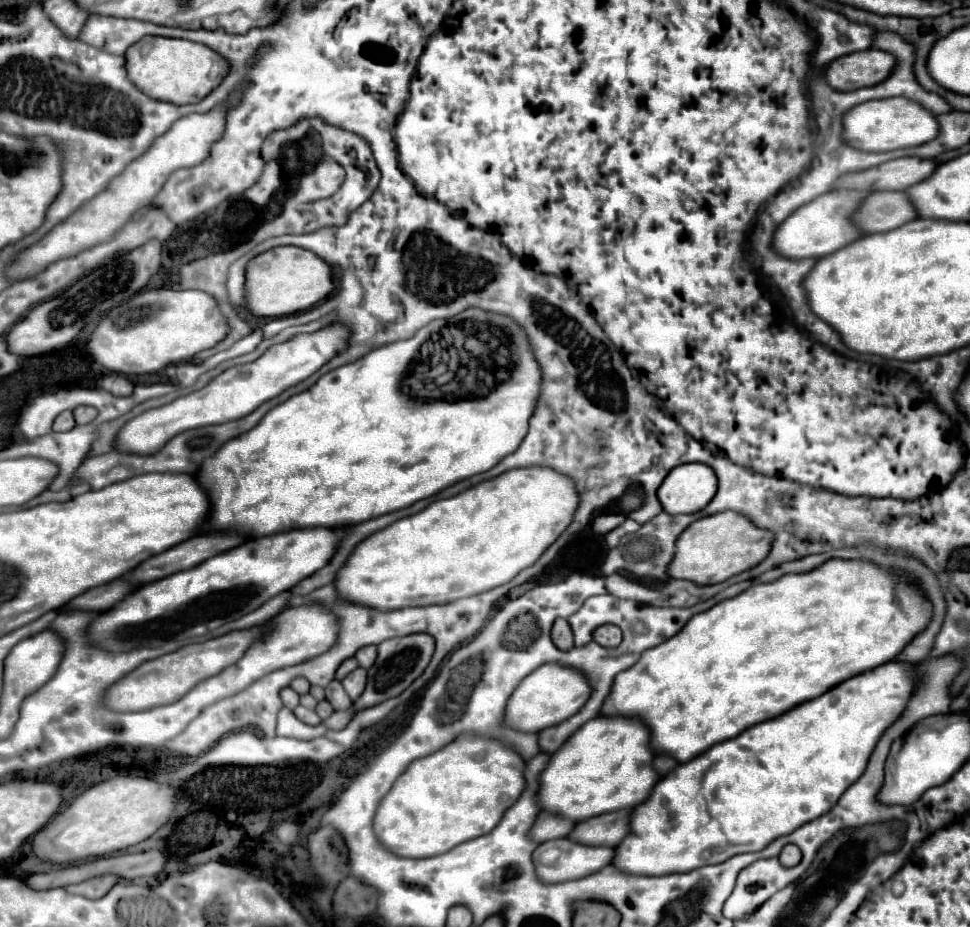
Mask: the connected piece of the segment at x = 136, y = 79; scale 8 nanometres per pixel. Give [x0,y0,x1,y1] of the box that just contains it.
[125,35,227,105]

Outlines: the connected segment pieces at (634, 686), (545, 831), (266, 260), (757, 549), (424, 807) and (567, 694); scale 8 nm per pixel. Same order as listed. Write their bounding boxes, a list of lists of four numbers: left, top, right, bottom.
[[599,559,931,763],[529,813,573,843],[245,247,333,317],[667,511,773,585],[373,737,525,857],[503,663,591,733]]

